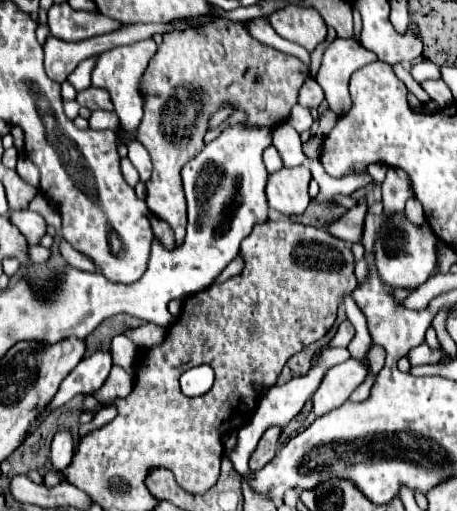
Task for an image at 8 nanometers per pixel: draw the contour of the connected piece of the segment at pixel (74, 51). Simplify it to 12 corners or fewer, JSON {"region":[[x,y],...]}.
{"region":[[137,23],[79,43],[47,37],[45,71],[63,83],[83,61],[153,33],[187,29]]}

